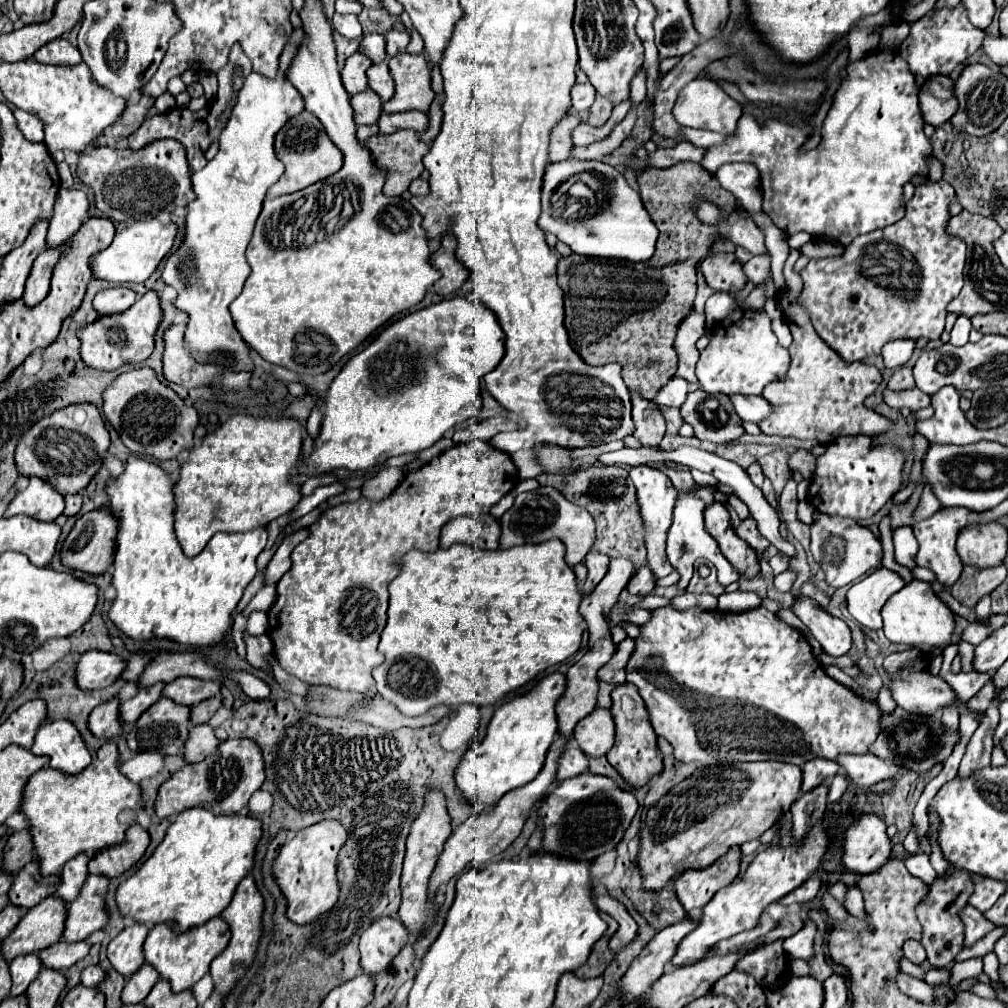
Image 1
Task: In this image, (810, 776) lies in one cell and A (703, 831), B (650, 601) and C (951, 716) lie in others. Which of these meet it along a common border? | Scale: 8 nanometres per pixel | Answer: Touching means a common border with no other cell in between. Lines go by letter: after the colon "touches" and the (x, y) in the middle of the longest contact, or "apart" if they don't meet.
A: touches (802, 779)
B: apart
C: apart

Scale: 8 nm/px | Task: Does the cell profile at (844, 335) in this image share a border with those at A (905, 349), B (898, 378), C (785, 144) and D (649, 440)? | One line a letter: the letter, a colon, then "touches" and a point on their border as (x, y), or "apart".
A: touches (895, 340)
B: apart
C: touches (880, 227)
D: apart

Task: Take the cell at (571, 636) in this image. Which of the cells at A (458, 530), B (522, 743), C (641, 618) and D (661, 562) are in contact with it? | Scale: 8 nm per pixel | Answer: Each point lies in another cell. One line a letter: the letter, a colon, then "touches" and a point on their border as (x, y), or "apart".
A: touches (469, 544)
B: touches (506, 698)
C: apart
D: apart

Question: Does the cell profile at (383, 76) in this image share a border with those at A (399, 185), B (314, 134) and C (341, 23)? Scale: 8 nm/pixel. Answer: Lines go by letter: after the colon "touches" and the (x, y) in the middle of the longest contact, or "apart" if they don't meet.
A: apart
B: apart
C: apart

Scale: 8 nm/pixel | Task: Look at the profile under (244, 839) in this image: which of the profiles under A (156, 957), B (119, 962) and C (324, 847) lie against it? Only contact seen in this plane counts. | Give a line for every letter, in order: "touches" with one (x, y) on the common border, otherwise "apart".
A: touches (187, 928)
B: touches (141, 923)
C: apart

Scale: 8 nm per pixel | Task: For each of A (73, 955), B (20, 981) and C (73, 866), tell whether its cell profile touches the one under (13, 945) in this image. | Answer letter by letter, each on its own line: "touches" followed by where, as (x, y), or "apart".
A: touches (50, 945)
B: touches (23, 954)
C: touches (61, 898)

